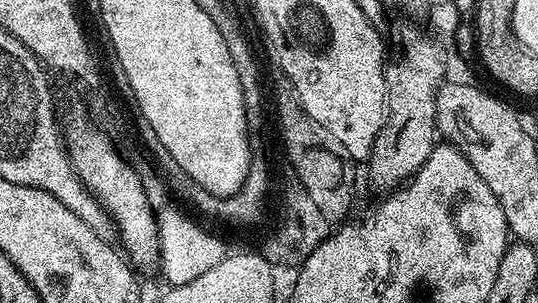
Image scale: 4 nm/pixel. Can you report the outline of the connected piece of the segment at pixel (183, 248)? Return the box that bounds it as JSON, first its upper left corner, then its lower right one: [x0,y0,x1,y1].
[133,161,225,286]

